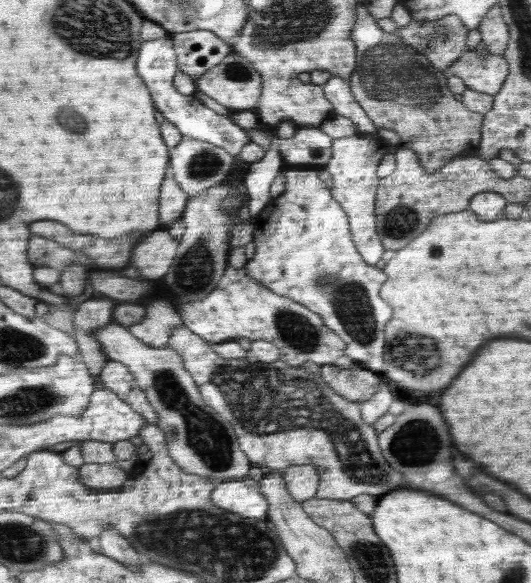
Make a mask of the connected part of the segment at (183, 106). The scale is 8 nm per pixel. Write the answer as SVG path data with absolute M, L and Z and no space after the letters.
M169 36L142 42L136 60L136 72L148 87L153 103L156 106L155 109L162 113L164 119L174 124L183 136L211 142L227 150L234 159L231 174L246 174L250 163L239 158L239 152L245 144L251 141L248 137L248 132L238 127L230 118L220 116L214 110L206 107L194 95L183 95L176 90L173 80L179 71L177 69L178 61Z

